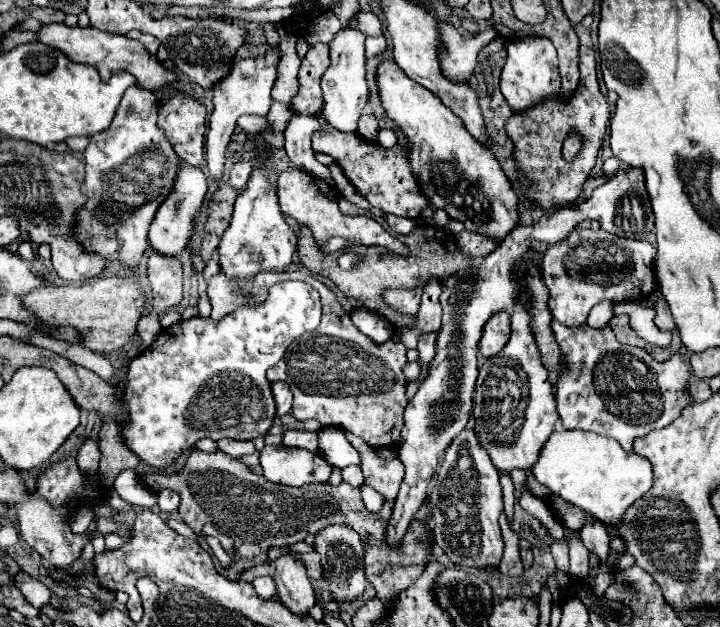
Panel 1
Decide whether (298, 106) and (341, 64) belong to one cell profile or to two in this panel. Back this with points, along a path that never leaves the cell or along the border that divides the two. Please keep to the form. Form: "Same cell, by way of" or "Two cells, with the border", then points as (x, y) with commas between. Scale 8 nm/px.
Two cells, with the border (321, 116), (321, 109), (323, 108), (321, 79), (324, 72), (330, 67), (329, 44)

